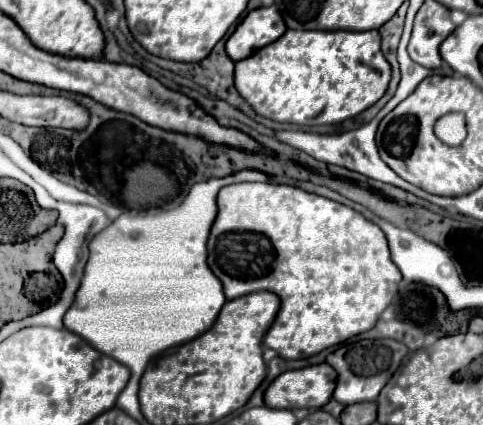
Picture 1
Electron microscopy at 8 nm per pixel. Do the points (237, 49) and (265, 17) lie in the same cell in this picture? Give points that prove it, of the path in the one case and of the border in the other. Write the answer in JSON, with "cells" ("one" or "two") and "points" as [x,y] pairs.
{"cells":"one","points":[[241,52],[244,34]]}

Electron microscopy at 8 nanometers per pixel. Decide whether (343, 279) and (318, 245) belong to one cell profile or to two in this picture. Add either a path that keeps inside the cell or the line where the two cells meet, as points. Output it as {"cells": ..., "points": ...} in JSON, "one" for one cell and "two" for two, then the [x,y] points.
{"cells":"one","points":[[330,263]]}

